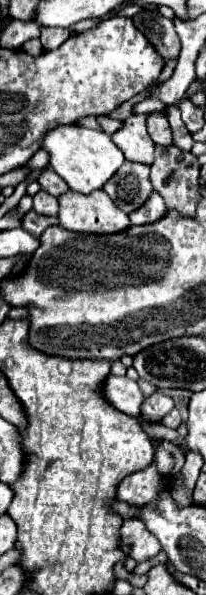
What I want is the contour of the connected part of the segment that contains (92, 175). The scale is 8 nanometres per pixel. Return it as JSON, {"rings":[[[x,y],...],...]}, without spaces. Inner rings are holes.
{"rings":[[[79,125],[51,129],[45,135],[43,147],[49,151],[49,157],[51,157],[49,167],[65,179],[71,191],[77,191],[83,195],[103,189],[103,185],[113,177],[113,173],[117,173],[117,169],[125,161],[121,149],[117,149],[117,145],[111,141],[107,133],[93,131],[93,129],[79,127]]]}

